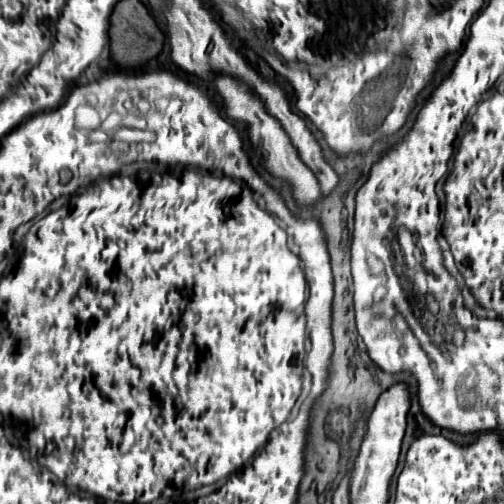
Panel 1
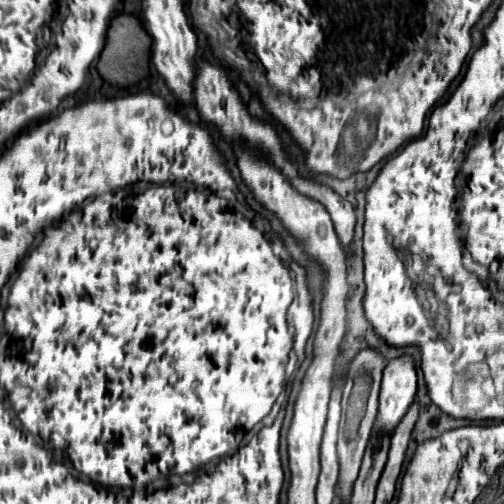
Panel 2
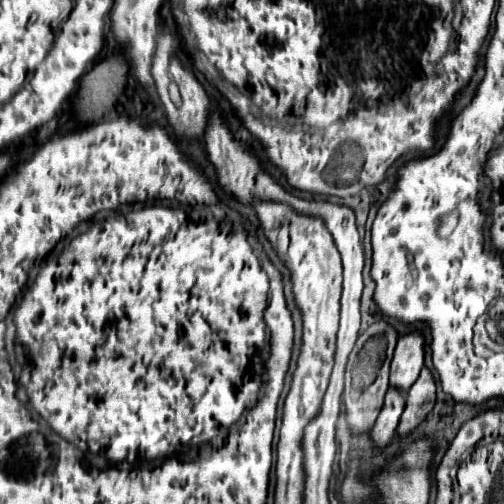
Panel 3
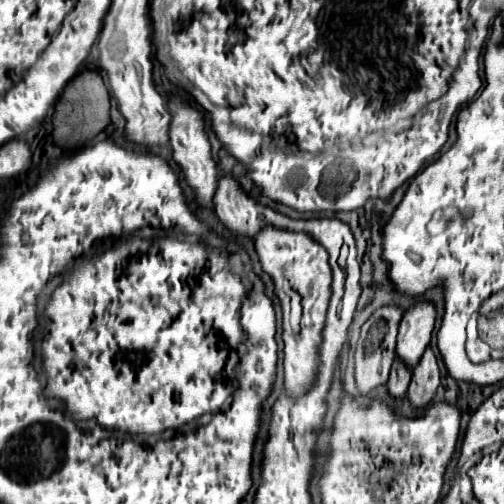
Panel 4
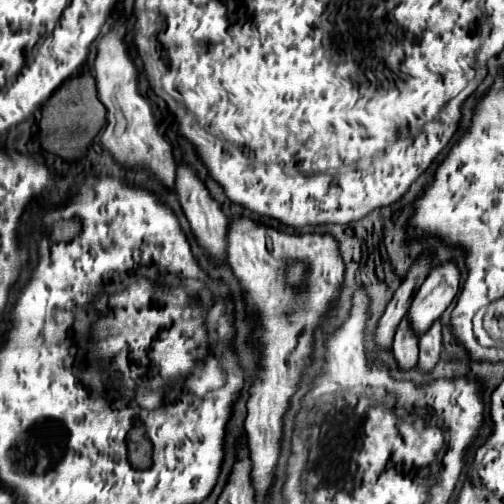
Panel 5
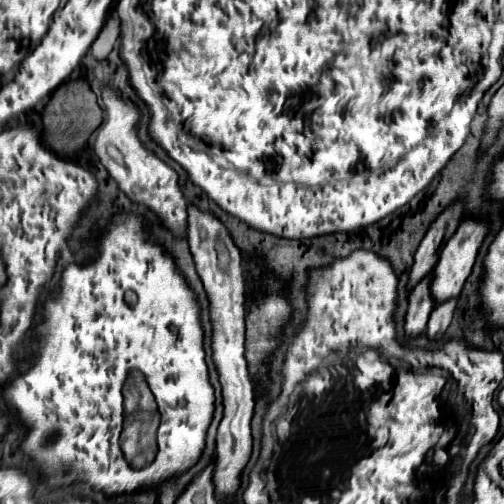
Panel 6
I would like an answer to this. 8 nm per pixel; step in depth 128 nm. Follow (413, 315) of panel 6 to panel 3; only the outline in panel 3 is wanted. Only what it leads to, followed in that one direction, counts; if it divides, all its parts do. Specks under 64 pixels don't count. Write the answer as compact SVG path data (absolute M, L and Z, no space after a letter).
M390 388L388 394L386 394L384 408L382 408L374 428L370 430L370 438L372 438L372 444L374 444L376 450L386 448L388 442L392 440L402 410L404 410L404 394L394 390L394 388Z

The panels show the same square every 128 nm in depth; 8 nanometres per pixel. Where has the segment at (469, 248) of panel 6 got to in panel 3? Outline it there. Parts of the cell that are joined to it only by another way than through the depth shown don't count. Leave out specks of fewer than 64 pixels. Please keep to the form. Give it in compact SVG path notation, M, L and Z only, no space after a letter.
M408 334L398 340L390 366L390 386L408 392L424 366L424 340L420 334Z

